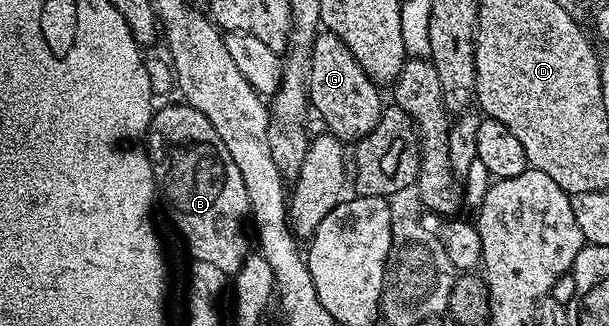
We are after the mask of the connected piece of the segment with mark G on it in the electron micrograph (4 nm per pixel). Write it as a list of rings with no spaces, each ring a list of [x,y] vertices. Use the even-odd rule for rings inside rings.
[[[323,30],[314,39],[311,49],[311,73],[309,75],[309,106],[320,115],[329,134],[341,139],[343,144],[350,145],[362,139],[376,125],[382,116],[384,100],[379,84],[374,83],[360,69],[356,57],[352,57],[352,49],[344,45],[335,34]]]

